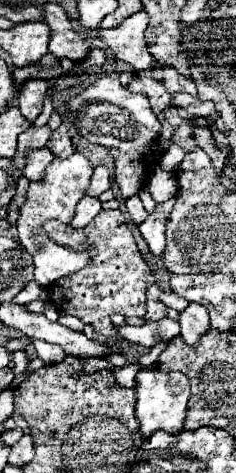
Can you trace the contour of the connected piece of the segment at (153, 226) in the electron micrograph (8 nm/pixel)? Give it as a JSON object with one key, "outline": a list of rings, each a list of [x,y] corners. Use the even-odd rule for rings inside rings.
{"outline":[[[173,198],[166,201],[166,203],[162,203],[162,205],[158,205],[156,211],[150,213],[146,217],[146,221],[140,225],[140,233],[146,239],[152,255],[156,255],[156,257],[164,253],[164,247],[166,247],[166,235],[164,235],[166,233],[166,221],[168,221],[168,213],[172,211],[175,202],[176,199]]]}

